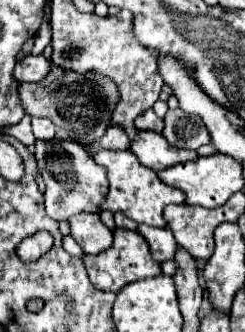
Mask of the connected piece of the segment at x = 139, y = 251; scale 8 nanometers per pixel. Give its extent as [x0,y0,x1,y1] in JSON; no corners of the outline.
[84,228,162,292]

